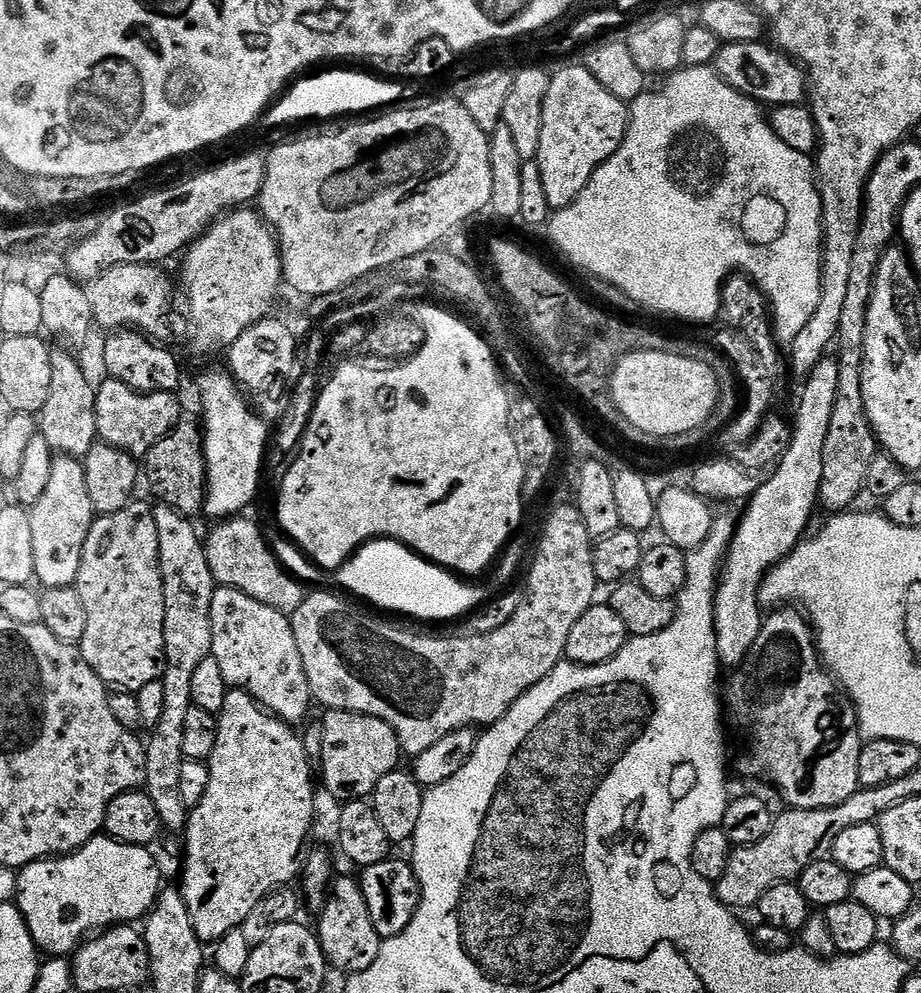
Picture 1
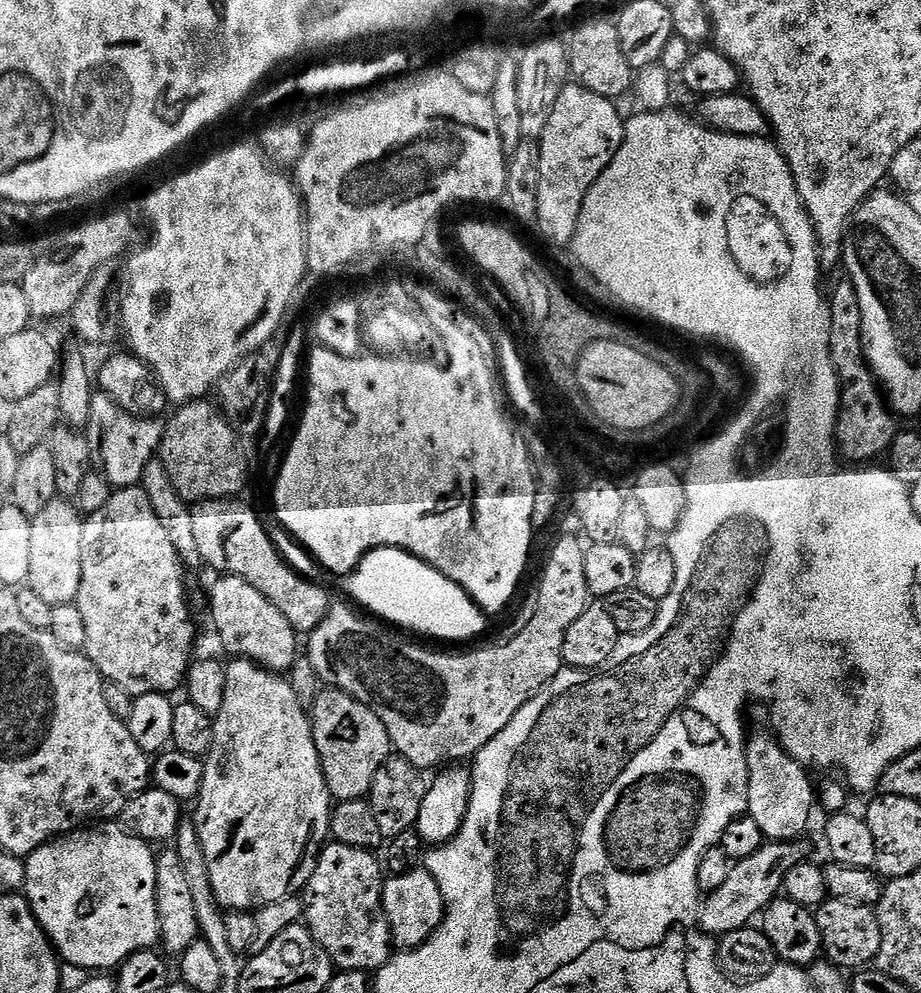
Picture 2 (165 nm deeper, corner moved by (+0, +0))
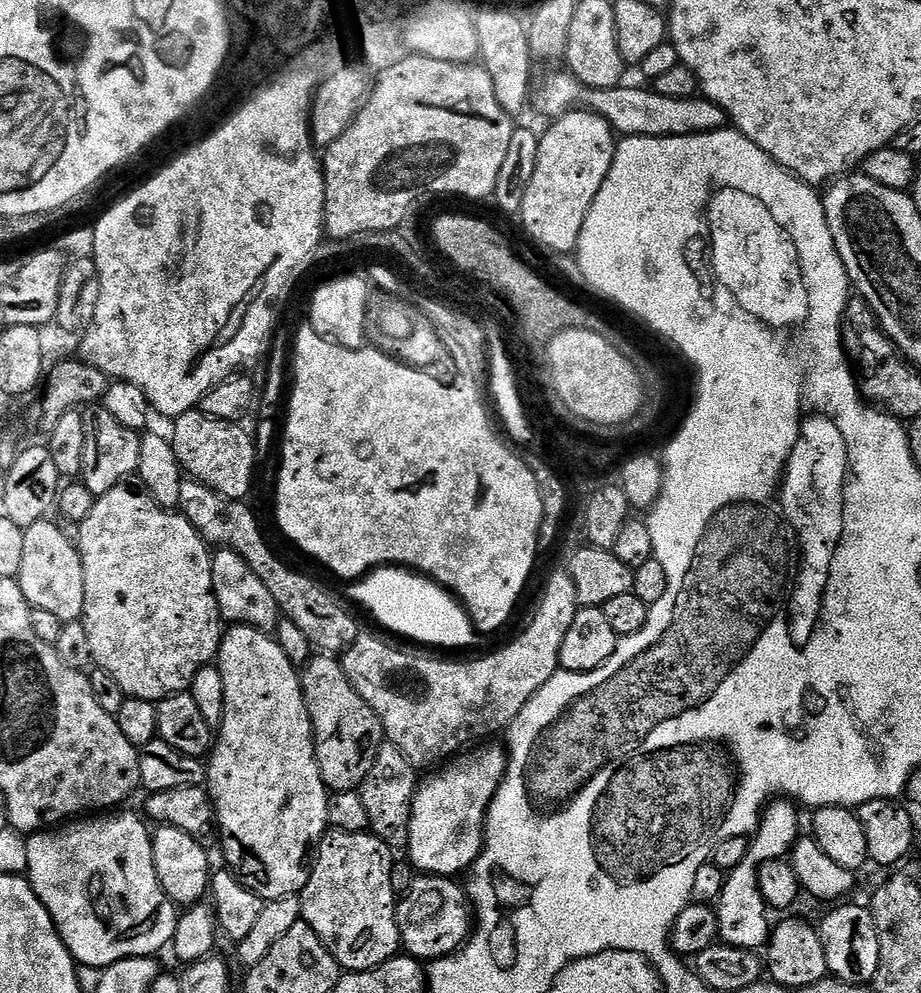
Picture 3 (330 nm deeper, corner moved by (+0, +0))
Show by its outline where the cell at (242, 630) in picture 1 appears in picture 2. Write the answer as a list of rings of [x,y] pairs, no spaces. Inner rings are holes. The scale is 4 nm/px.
[[[220,574],[215,579],[208,600],[212,603],[212,624],[220,635],[221,646],[232,652],[228,654],[233,657],[253,660],[270,672],[287,673],[298,655],[298,633],[286,622],[286,614],[282,614],[266,594],[258,594],[258,590],[242,578]]]

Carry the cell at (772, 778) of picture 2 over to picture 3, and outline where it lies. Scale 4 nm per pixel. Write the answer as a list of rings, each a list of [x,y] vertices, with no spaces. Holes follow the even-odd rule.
[[[784,798],[771,801],[761,813],[760,824],[749,841],[746,858],[727,873],[722,894],[715,907],[719,939],[723,943],[752,951],[763,949],[767,945],[772,922],[768,920],[768,907],[758,890],[756,874],[766,862],[785,859],[791,853],[802,832],[797,811],[799,809],[793,801]]]

